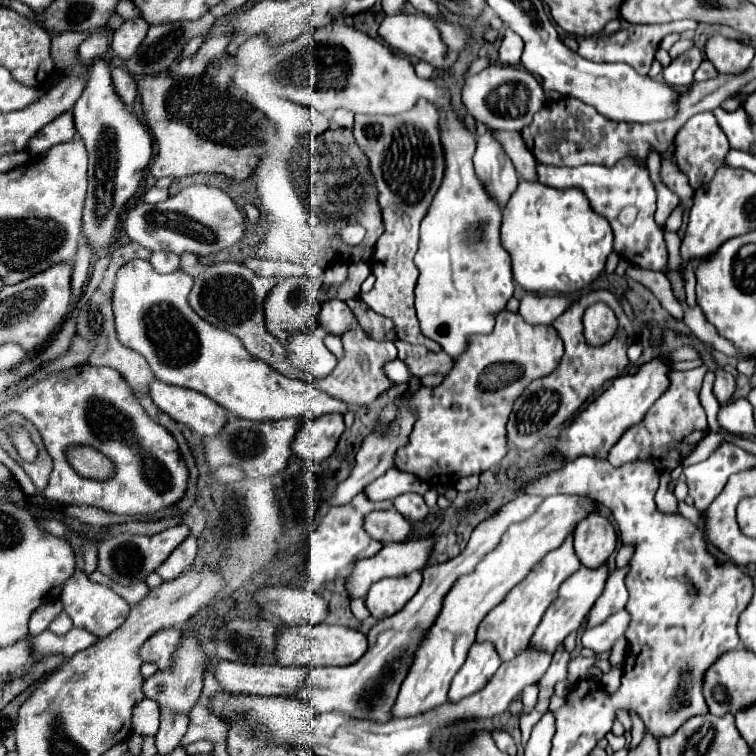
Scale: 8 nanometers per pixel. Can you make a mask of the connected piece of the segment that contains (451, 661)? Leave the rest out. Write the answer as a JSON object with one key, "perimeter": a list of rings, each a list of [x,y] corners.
{"perimeter":[[[553,495],[553,497],[543,499],[541,507],[537,507],[537,511],[531,515],[531,519],[525,519],[523,523],[511,525],[507,529],[507,533],[501,537],[501,543],[493,551],[489,551],[489,555],[485,555],[485,559],[481,559],[481,563],[475,567],[475,571],[469,573],[469,575],[461,575],[461,579],[457,579],[457,583],[453,583],[453,587],[449,589],[449,595],[445,595],[441,615],[437,615],[433,627],[429,627],[425,639],[419,643],[417,655],[413,655],[413,667],[409,667],[409,675],[405,677],[405,681],[401,685],[401,691],[397,695],[397,703],[393,707],[393,717],[413,717],[413,715],[429,711],[429,709],[447,701],[447,691],[449,691],[451,679],[461,669],[461,665],[465,663],[465,657],[467,657],[465,651],[469,651],[471,643],[475,641],[475,633],[477,633],[477,627],[483,621],[483,617],[497,603],[501,603],[501,599],[519,581],[523,581],[527,577],[527,573],[533,569],[535,563],[539,563],[543,559],[543,555],[547,555],[551,549],[557,549],[565,541],[565,537],[575,529],[575,525],[593,511],[595,511],[595,503],[587,497]]]}

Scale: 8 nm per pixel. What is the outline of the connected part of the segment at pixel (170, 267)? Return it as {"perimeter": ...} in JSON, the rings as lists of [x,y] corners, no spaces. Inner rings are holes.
{"perimeter":[[[155,251],[149,259],[153,263],[153,267],[159,271],[159,273],[171,273],[179,267],[179,257],[173,255],[171,251]]]}

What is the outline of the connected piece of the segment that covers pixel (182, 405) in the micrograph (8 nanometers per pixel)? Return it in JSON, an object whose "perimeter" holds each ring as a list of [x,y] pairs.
{"perimeter":[[[155,379],[149,385],[149,395],[163,413],[203,437],[217,435],[217,431],[227,423],[227,411],[193,389],[165,385]]]}

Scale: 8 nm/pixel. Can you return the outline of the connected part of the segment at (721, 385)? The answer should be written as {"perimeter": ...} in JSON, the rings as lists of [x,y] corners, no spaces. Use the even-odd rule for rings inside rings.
{"perimeter":[[[715,369],[715,383],[713,383],[713,395],[721,405],[725,405],[735,391],[735,379],[731,373],[723,369]]]}

